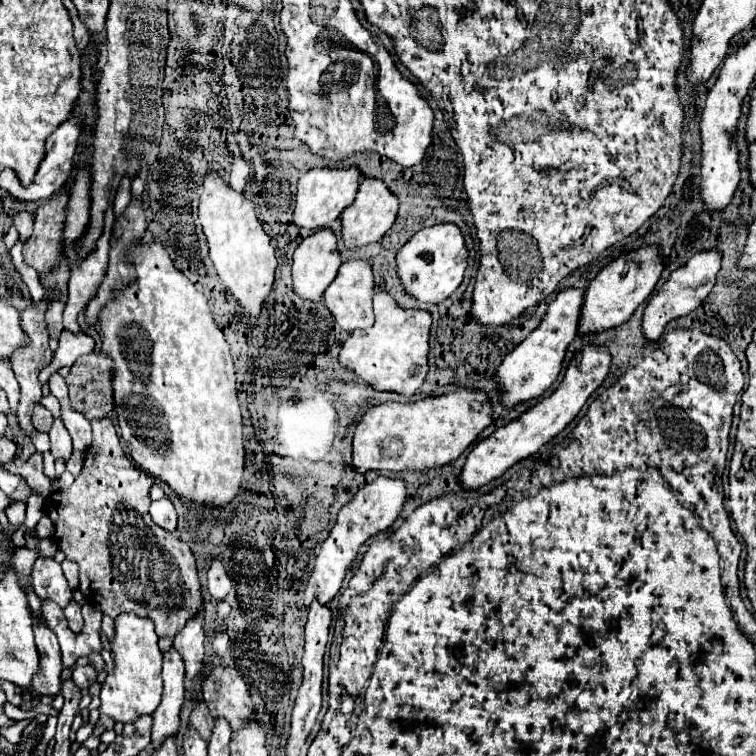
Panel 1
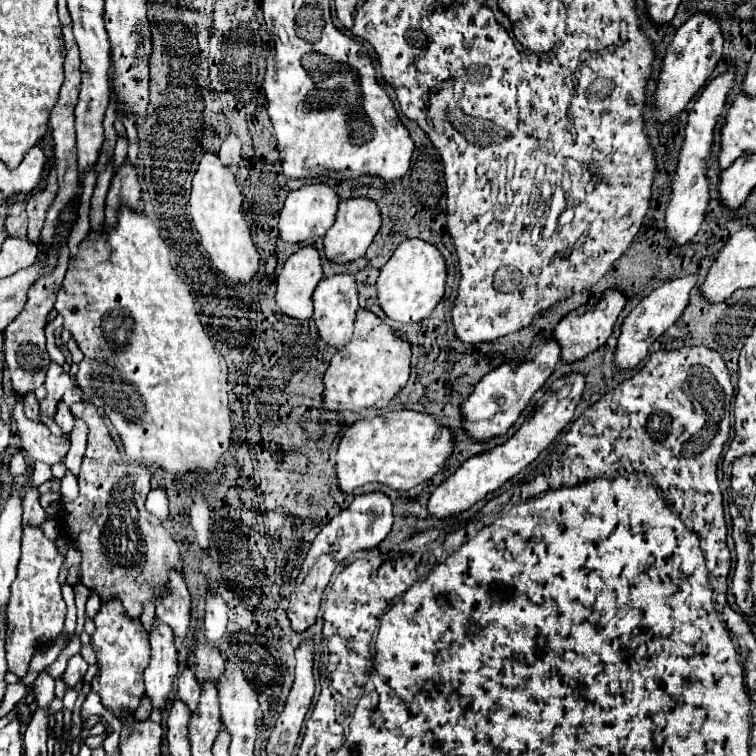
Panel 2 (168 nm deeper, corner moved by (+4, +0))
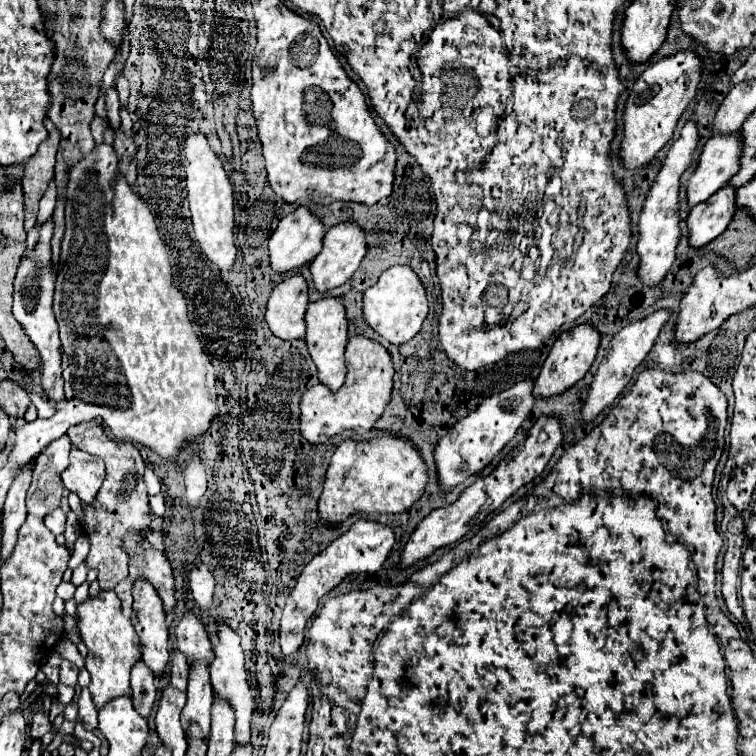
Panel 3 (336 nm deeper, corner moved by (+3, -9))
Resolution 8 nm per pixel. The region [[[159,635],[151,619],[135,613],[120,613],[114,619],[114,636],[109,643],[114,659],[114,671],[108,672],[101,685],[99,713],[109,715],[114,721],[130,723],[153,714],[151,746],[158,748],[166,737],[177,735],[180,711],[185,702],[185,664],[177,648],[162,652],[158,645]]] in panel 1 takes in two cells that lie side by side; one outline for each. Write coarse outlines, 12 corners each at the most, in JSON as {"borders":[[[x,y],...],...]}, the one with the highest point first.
{"borders":[[[114,619],[114,671],[99,713],[130,723],[161,702],[163,652],[151,619]],[[174,646],[163,653],[161,702],[151,746],[179,732],[185,664]]]}

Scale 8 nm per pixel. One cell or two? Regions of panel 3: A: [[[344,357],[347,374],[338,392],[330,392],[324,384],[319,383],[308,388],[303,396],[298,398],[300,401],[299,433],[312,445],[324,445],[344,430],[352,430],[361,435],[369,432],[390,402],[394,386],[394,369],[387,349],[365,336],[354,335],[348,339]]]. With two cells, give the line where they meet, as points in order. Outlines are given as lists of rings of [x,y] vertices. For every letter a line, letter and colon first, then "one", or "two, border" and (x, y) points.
A: one

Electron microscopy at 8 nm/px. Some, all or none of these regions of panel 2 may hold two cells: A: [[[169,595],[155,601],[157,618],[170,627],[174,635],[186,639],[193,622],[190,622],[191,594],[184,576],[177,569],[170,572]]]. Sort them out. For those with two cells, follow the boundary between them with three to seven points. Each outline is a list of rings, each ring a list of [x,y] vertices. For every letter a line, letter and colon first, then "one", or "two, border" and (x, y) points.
A: one

